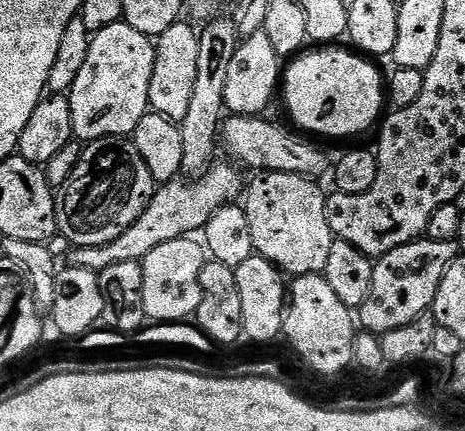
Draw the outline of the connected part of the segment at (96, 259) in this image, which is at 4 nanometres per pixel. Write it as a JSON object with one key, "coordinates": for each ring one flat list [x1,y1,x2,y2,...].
{"coordinates":[[218,164,204,170,194,180,176,180,160,185,151,198,151,203,145,208,145,212,141,212,138,220,121,237,117,240,109,240,109,244,100,246,74,247,70,251,72,253,69,258,70,265,98,272,111,267,112,264,142,263,144,256,153,252,157,244,165,244,165,240,177,240,202,231,211,219,211,214,217,212,217,208,232,205,238,199,235,197,238,194,240,197,244,190,245,178,243,182,242,176,233,167,218,166]]}

